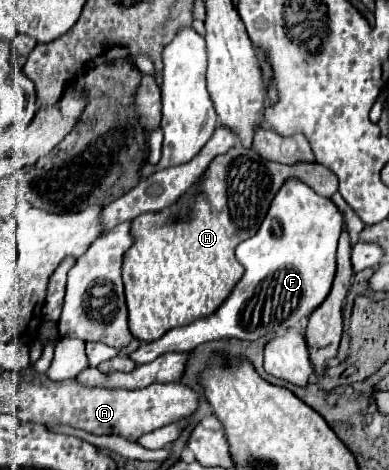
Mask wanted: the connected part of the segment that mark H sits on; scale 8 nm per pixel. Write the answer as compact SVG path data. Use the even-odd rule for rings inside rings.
M233 146L229 152L211 160L197 182L197 194L193 200L189 194L183 194L171 206L157 212L145 212L131 222L133 244L123 258L123 284L129 308L129 330L137 340L151 342L161 338L167 330L185 326L201 316L209 316L219 308L219 304L229 296L237 280L243 276L243 268L235 258L235 246L259 230L273 196L289 176L301 178L325 198L331 198L331 194L335 194L339 188L339 178L333 174L333 170L317 162L295 162L289 166L269 162L251 148ZM181 210L187 214L181 216Z

